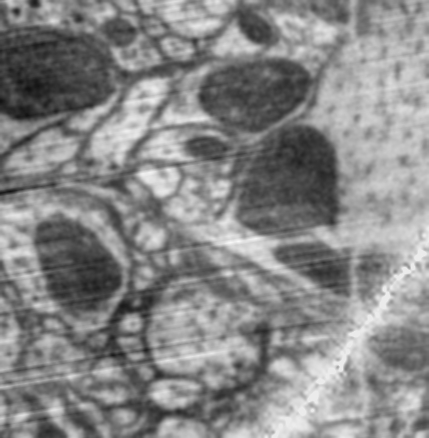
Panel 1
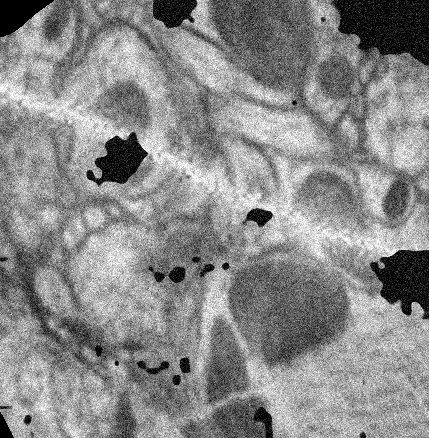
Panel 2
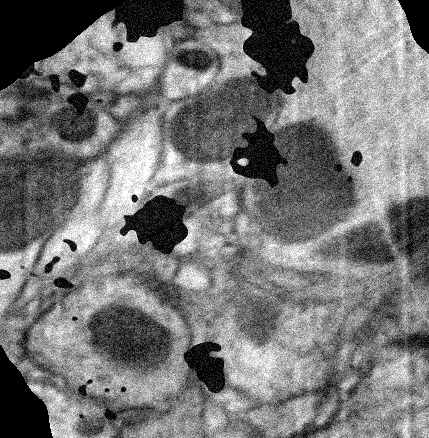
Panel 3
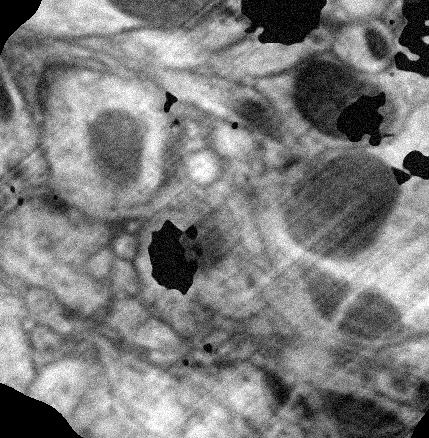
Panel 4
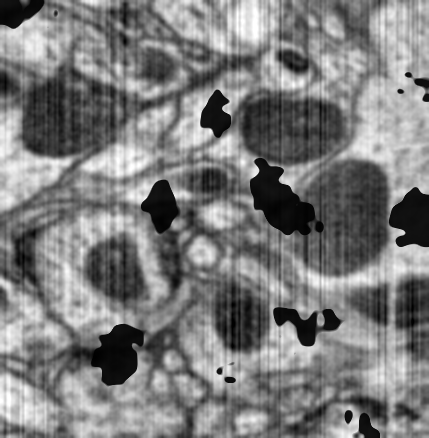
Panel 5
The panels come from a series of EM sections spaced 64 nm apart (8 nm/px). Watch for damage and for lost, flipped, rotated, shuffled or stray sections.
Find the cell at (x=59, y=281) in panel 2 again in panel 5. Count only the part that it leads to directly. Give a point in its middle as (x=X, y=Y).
(x=252, y=420)

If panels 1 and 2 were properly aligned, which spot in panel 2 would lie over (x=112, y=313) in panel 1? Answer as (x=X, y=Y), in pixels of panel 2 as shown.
(x=97, y=195)

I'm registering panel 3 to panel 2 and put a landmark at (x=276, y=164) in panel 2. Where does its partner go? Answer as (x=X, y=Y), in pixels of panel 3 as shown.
(x=162, y=180)

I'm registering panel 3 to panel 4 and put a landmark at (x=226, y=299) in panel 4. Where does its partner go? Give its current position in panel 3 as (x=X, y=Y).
(x=315, y=330)

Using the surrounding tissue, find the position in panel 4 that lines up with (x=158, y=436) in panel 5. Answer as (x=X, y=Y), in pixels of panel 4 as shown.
(x=77, y=306)

